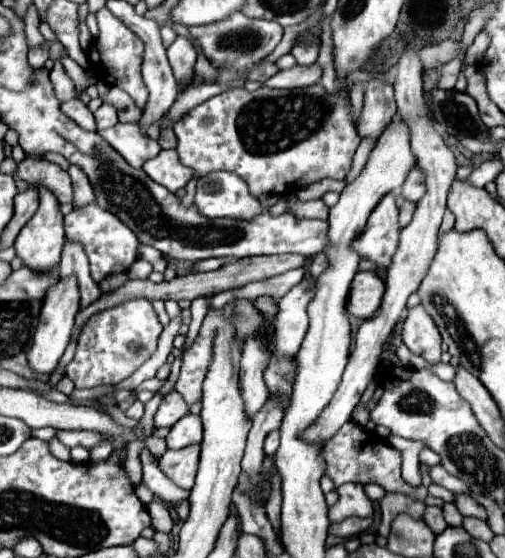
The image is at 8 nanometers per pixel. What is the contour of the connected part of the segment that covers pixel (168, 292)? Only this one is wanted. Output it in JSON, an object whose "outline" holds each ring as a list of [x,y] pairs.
{"outline":[[[277,254],[277,256],[253,256],[253,258],[245,258],[245,260],[237,260],[237,262],[231,262],[219,270],[213,270],[213,272],[203,272],[203,274],[187,274],[187,276],[177,276],[173,278],[171,282],[161,282],[161,284],[153,284],[151,280],[127,280],[125,286],[117,288],[115,292],[109,292],[109,294],[103,294],[97,302],[93,302],[91,306],[87,306],[85,310],[79,310],[75,322],[77,326],[83,326],[89,316],[93,316],[95,312],[101,312],[105,308],[111,308],[123,300],[129,300],[129,298],[147,298],[147,300],[181,300],[181,298],[187,298],[187,300],[193,300],[195,296],[211,296],[211,294],[217,294],[217,292],[223,292],[223,290],[231,290],[231,288],[241,288],[249,282],[257,282],[257,280],[265,280],[265,278],[271,278],[271,276],[277,276],[277,274],[283,274],[291,268],[299,268],[299,266],[305,266],[307,258],[301,256],[301,254]]]}

